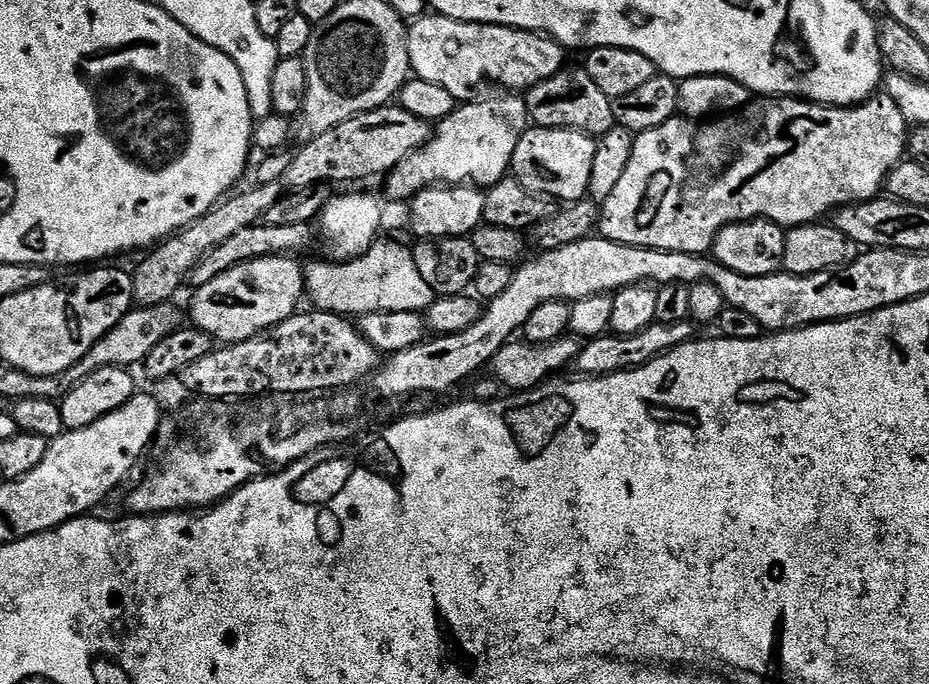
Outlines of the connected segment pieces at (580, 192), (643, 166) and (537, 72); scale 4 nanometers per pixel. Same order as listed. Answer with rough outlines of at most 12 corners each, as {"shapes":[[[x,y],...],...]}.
{"shapes":[[[532,126],[510,172],[557,202],[588,195],[596,140]],[[894,98],[639,133],[606,240],[691,256],[881,195]],[[425,14],[412,71],[457,102],[527,93],[566,66],[551,36]]]}

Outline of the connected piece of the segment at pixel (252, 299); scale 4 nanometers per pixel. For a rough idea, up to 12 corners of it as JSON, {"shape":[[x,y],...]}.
{"shape":[[267,256],[191,293],[191,323],[221,345],[297,311],[292,256]]}

